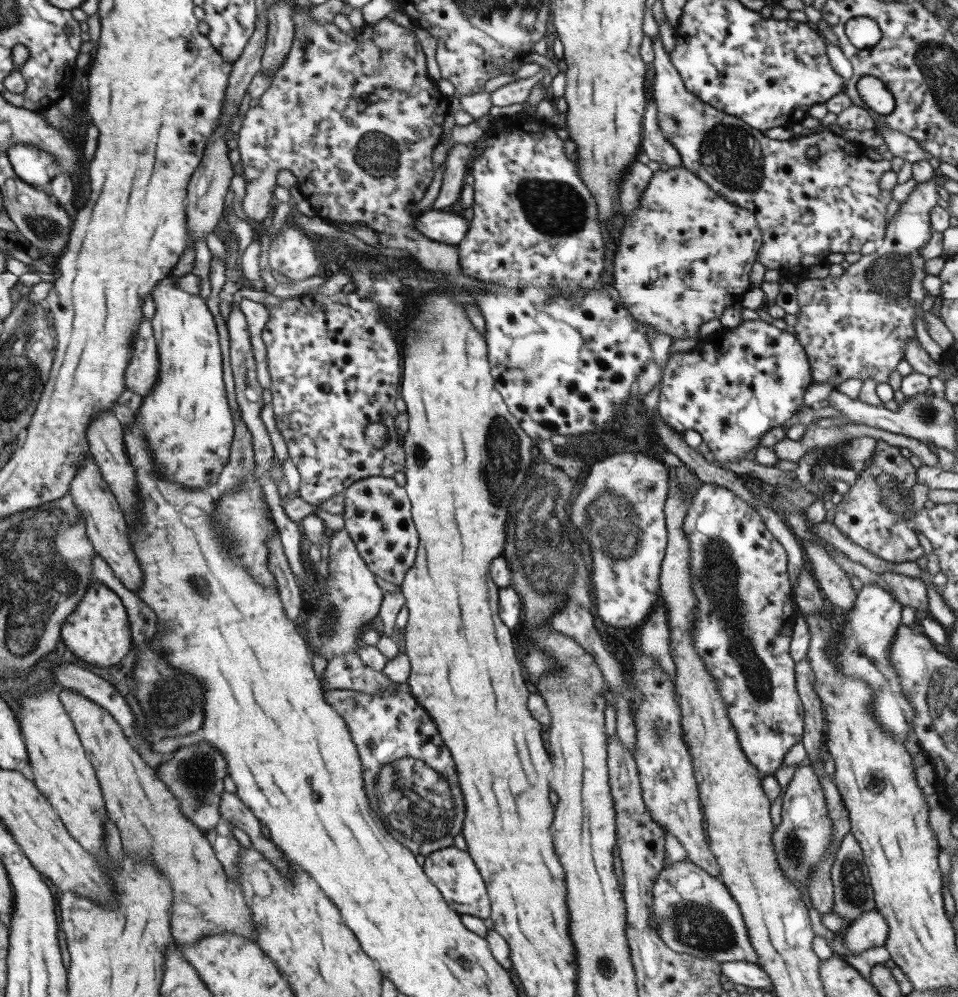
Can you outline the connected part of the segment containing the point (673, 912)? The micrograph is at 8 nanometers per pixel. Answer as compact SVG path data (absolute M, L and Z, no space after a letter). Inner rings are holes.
M684 860L662 869L652 887L652 920L658 922L660 938L680 954L710 958L716 962L744 961L758 964L748 928L736 900L725 884L702 867Z

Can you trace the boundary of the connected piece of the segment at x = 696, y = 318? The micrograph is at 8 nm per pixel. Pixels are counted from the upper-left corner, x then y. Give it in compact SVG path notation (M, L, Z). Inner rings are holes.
M684 167L653 172L635 210L625 221L614 254L613 287L637 321L650 324L650 328L672 336L674 341L686 338L701 340L698 330L704 322L719 319L728 306L739 302L754 285L759 286L750 281L752 266L758 261L762 246L762 231L755 215L732 204L712 190L704 179Z

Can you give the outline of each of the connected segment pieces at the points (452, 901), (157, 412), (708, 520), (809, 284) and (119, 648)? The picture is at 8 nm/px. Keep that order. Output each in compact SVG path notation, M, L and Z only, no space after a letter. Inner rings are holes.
M454 844L435 850L425 856L423 870L432 881L432 884L441 892L442 898L452 910L455 910L460 915L471 914L484 920L490 918L491 902L486 883L478 867L476 867L476 863L466 851L458 849Z
M168 274L154 285L151 292L152 300L156 305L151 323L159 351L160 370L158 370L156 386L148 396L144 396L136 417L154 453L156 471L164 479L184 484L184 487L207 489L218 481L220 472L228 463L234 440L234 420L223 380L224 362L214 316L208 309L206 300L199 294L192 295L180 289L178 280L178 277L172 278L172 275Z
M709 483L703 484L696 490L696 496L692 498L692 506L686 512L684 518L684 531L686 531L686 539L691 548L691 573L692 573L692 589L695 593L698 604L696 604L695 613L696 619L694 624L694 647L700 653L700 657L704 659L704 665L708 669L708 673L714 677L714 681L718 684L721 696L728 709L728 717L738 733L738 741L740 741L740 748L744 751L744 755L748 757L760 772L762 776L772 776L782 764L785 763L788 756L788 751L798 742L802 741L804 728L804 707L800 701L797 685L795 679L795 663L790 656L790 641L792 640L793 627L797 620L797 604L794 600L793 590L789 582L789 575L787 572L787 553L784 550L784 545L780 544L776 537L764 525L762 517L756 512L756 509L736 496L732 490L728 490L725 486Z
M934 179L921 182L910 192L908 199L900 206L900 211L885 229L885 237L877 243L874 254L862 255L860 260L850 264L840 276L828 275L824 279L806 279L796 284L796 301L800 313L796 313L795 336L804 346L811 366L812 382L830 382L834 390L849 378L863 382L873 378L877 383L888 383L890 373L896 370L898 362L904 359L908 339L916 339L915 317L918 307L929 293L922 286L928 273L920 249L932 237L929 215L938 205L938 183Z
M91 582L73 614L64 622L61 640L74 656L99 667L109 667L124 658L134 646L122 599L108 586Z

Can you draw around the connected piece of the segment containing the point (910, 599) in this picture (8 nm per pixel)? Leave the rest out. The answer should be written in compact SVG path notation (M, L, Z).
M896 572L885 575L884 579L892 589L892 593L889 594L892 594L902 606L909 605L915 610L920 608L928 613L928 617L934 619L929 611L927 590L922 580Z

